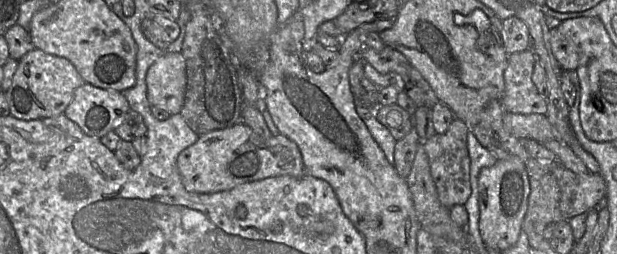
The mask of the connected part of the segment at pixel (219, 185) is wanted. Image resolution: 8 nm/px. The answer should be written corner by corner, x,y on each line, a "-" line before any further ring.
243,123
199,136
194,144
179,154
177,166
184,186
197,193
227,191
269,177
287,175
299,178
306,174
302,155
293,141
282,134
261,139

